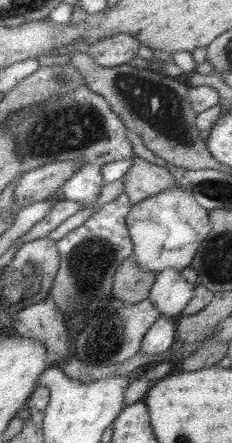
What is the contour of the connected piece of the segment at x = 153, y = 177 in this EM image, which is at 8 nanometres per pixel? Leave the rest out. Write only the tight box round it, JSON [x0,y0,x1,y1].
[122,156,179,205]

